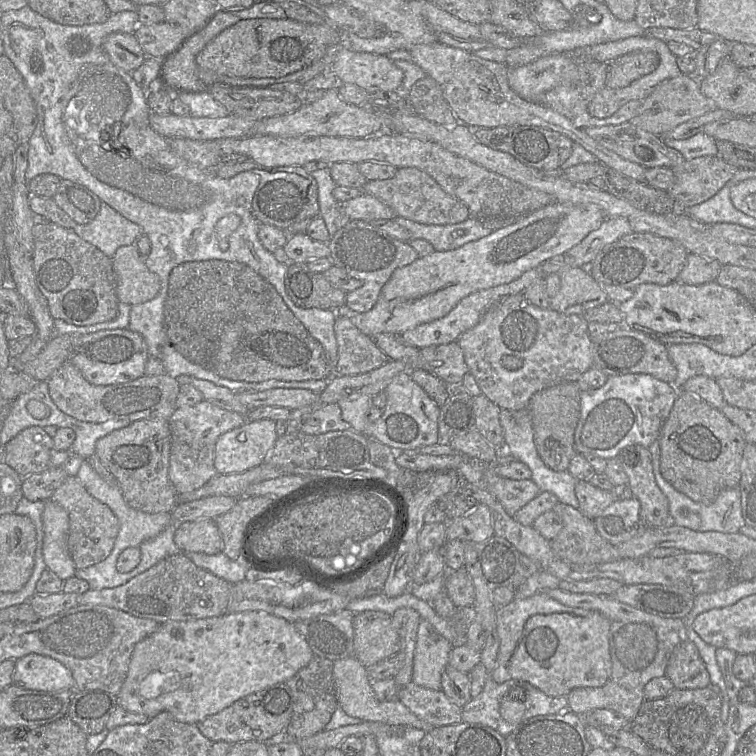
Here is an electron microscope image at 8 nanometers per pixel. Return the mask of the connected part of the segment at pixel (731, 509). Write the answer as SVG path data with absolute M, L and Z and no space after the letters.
M659 438L649 446L648 450L651 455L656 484L668 499L670 523L699 532L715 531L721 533L737 533L746 525L742 516L741 494L738 487L721 491L716 499L710 504L693 501L685 494L677 491L661 475Z

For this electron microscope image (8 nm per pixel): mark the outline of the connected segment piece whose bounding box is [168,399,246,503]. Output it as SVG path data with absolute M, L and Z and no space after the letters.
M205 399L193 406L176 408L169 419L171 448L168 474L178 494L178 503L182 494L199 489L218 474L214 466L217 439L245 422L245 416L217 407Z

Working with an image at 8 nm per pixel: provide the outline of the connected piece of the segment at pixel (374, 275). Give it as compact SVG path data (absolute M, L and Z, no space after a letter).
M350 220L331 237L328 246L333 265L341 267L351 277L362 282L361 287L346 293L345 303L348 308L359 314L366 313L375 306L383 286L396 269L419 258L408 242L393 238L372 223L363 220Z

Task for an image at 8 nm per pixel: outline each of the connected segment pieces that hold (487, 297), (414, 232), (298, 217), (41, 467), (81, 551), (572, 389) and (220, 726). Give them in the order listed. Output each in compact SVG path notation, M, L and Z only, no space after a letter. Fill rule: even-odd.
M540 265L526 271L519 278L510 283L501 284L471 293L464 297L446 316L418 325L417 327L407 330L400 335L406 343L418 349L432 345L449 344L457 341L463 333L477 325L483 315L496 303L508 296L523 293L530 285L542 278L544 278L544 275L542 272L542 266Z
M397 216L395 221L408 230L411 233L412 238L419 238L428 241L432 244L435 251L451 250L451 242L456 238L460 239L460 235L463 235L461 229L455 230L455 224L421 224L400 216ZM452 231L455 232L458 237L453 238Z
M251 158L235 163L219 163L213 172L221 178L232 178L240 172L251 171L260 178L252 202L252 213L259 224L269 224L286 231L292 225L311 220L320 213L318 186L315 179L303 166L265 167Z
M40 426L25 428L2 446L2 460L22 478L63 467L71 453L54 447L53 438Z
M75 476L67 477L50 499L62 506L68 514L67 547L76 569L92 566L107 558L119 531L119 522L114 512L89 494Z
M562 382L535 393L527 409L532 422L534 443L544 464L554 471L568 471L576 449L574 434L580 418L581 389L577 382Z
M281 682L237 700L229 707L208 716L196 725L212 743L224 741L234 745L245 741L274 741L285 732L293 709L293 693L285 682Z

